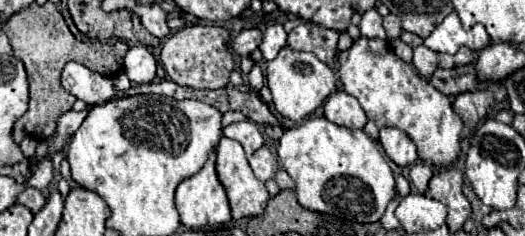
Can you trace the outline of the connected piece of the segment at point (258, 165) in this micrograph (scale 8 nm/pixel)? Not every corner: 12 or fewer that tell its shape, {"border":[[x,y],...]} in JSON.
{"border":[[262,146],[250,158],[258,180],[274,178],[278,158]]}

